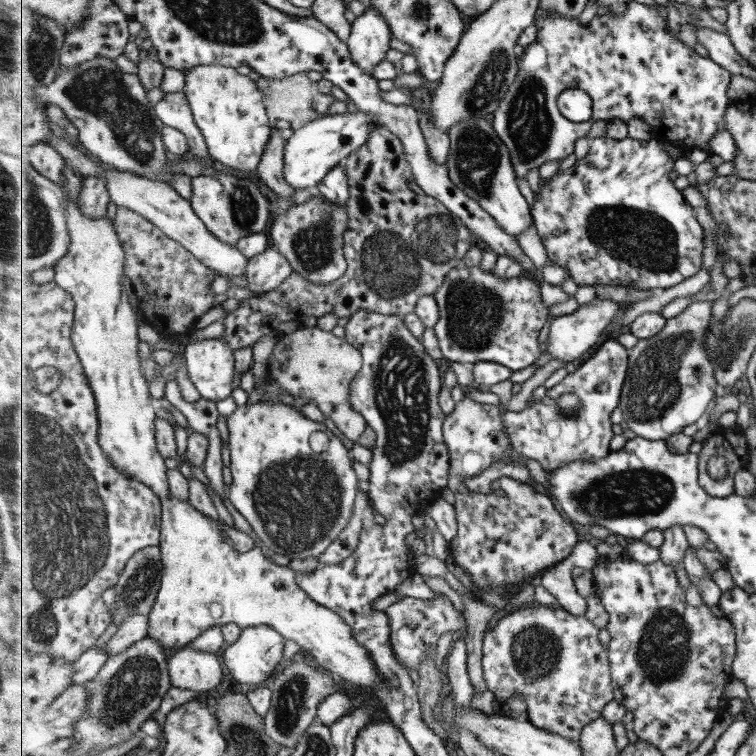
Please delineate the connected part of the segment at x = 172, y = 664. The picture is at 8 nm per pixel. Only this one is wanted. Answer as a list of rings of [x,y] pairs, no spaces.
[[[183,647],[170,653],[168,666],[172,687],[205,692],[215,689],[223,680],[219,654]]]

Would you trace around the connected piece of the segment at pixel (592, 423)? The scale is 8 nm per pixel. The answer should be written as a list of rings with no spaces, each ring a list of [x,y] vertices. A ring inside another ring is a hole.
[[[609,338],[600,345],[599,349],[594,355],[592,355],[588,360],[585,360],[575,371],[573,370],[572,372],[569,372],[561,382],[557,383],[552,388],[549,388],[544,398],[541,398],[541,400],[537,401],[531,400],[529,405],[523,411],[506,411],[503,417],[503,422],[515,452],[517,452],[517,454],[525,456],[525,458],[534,459],[535,461],[539,462],[542,468],[547,473],[553,473],[553,470],[557,469],[557,467],[563,464],[568,464],[569,462],[576,462],[577,460],[581,460],[582,462],[598,462],[601,458],[606,458],[607,456],[609,456],[612,452],[611,448],[609,448],[609,444],[611,444],[611,440],[613,440],[613,436],[615,436],[615,434],[613,434],[613,422],[611,422],[611,412],[613,412],[615,408],[619,408],[619,403],[621,403],[623,385],[626,384],[629,365],[629,349],[626,346],[623,346],[623,343],[619,342],[619,339]]]

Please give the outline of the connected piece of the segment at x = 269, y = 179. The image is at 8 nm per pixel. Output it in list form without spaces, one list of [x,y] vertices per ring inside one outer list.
[[[273,128],[271,139],[267,143],[267,149],[263,153],[263,161],[259,163],[258,175],[260,179],[275,194],[283,198],[291,197],[295,188],[291,187],[284,179],[285,168],[285,146],[288,140],[285,140],[279,129]]]

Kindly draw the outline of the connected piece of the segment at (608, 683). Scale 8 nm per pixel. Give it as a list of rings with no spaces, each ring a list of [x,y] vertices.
[[[538,605],[532,608],[526,607],[524,609],[513,609],[509,614],[504,616],[497,622],[497,625],[491,631],[487,631],[484,638],[483,647],[483,671],[484,680],[487,684],[488,690],[491,691],[495,700],[508,703],[508,700],[514,697],[514,694],[523,694],[527,702],[527,720],[537,726],[539,729],[550,731],[552,734],[559,734],[571,741],[579,741],[582,738],[583,728],[587,724],[593,723],[603,715],[603,710],[614,701],[614,686],[613,674],[610,664],[610,650],[605,648],[599,640],[599,632],[601,629],[597,628],[587,616],[571,614],[562,608],[557,608],[547,605]]]

